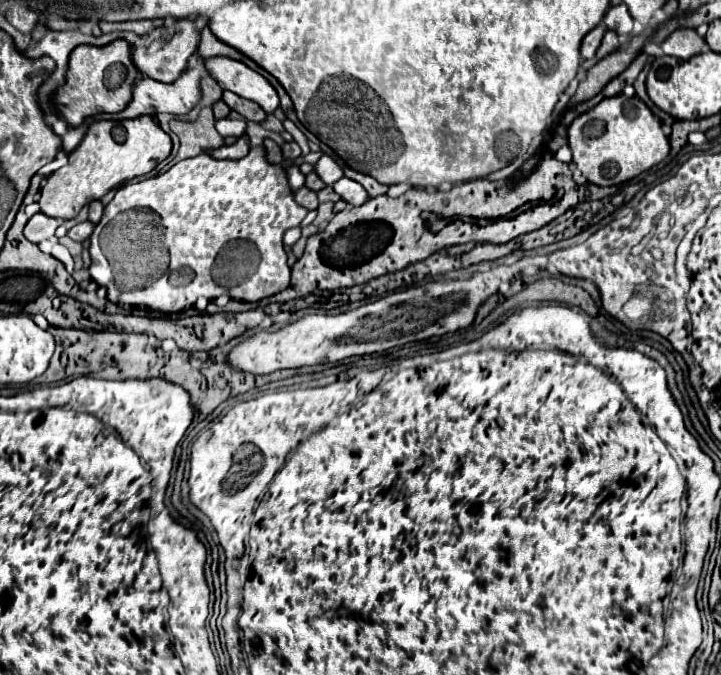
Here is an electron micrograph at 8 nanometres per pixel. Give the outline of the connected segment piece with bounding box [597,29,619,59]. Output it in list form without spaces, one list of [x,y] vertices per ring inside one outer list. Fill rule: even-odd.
[[[607,29],[605,37],[603,37],[603,43],[601,43],[599,51],[597,51],[597,59],[603,59],[603,57],[611,55],[611,53],[613,53],[617,47],[619,47],[619,39],[617,39],[617,33]]]

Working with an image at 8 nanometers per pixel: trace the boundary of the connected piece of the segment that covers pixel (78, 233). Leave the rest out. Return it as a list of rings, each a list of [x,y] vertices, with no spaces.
[[[83,221],[83,223],[77,223],[73,229],[69,229],[69,237],[73,241],[85,241],[91,233],[93,233],[93,223],[91,221]]]

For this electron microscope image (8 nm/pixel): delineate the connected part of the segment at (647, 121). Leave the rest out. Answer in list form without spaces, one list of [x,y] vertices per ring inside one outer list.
[[[615,95],[603,99],[571,123],[569,147],[573,149],[573,163],[583,177],[593,185],[605,187],[619,185],[661,163],[671,151],[671,141],[663,131],[663,123],[639,97]]]

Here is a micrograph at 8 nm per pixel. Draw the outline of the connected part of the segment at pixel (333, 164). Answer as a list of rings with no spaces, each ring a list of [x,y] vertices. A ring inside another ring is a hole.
[[[323,155],[323,157],[319,159],[319,163],[315,165],[315,171],[317,171],[317,175],[323,179],[323,183],[327,183],[327,185],[333,185],[337,179],[343,177],[343,169],[341,169],[339,163],[337,163],[333,157],[329,157],[329,155]]]

